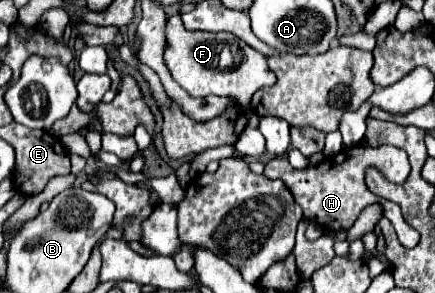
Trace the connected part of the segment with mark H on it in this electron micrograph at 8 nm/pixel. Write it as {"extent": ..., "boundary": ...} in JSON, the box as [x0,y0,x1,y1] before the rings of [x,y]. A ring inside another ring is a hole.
{"extent":[263,146,419,248],"boundary":[[[351,146],[345,148],[341,154],[325,158],[319,166],[311,166],[305,170],[297,170],[289,164],[287,156],[281,158],[273,158],[265,164],[265,172],[263,176],[269,180],[283,180],[287,190],[293,194],[295,202],[303,208],[303,216],[309,220],[317,220],[321,226],[325,226],[327,230],[349,230],[355,220],[359,218],[359,214],[371,206],[371,204],[381,204],[383,214],[389,214],[389,220],[395,228],[398,240],[405,248],[413,248],[419,242],[419,232],[409,226],[405,222],[405,218],[401,216],[401,208],[385,198],[375,196],[367,184],[365,184],[365,168],[367,166],[375,166],[379,168],[385,178],[389,178],[395,184],[405,182],[405,178],[409,176],[409,160],[407,154],[395,146],[379,146],[379,148],[363,148],[363,146]]]}

